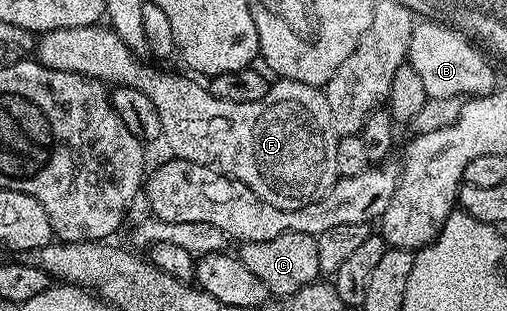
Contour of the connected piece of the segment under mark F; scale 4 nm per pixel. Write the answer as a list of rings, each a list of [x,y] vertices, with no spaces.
[[[101,23],[40,34],[35,57],[55,71],[71,71],[113,87],[126,85],[143,91],[159,107],[159,119],[163,122],[161,136],[174,158],[205,165],[232,177],[251,187],[271,207],[307,207],[335,187],[338,178],[335,147],[339,135],[331,123],[331,106],[318,86],[277,79],[270,84],[267,95],[255,103],[227,103],[215,99],[192,76],[180,77],[144,65],[142,58],[119,39],[112,27]]]

